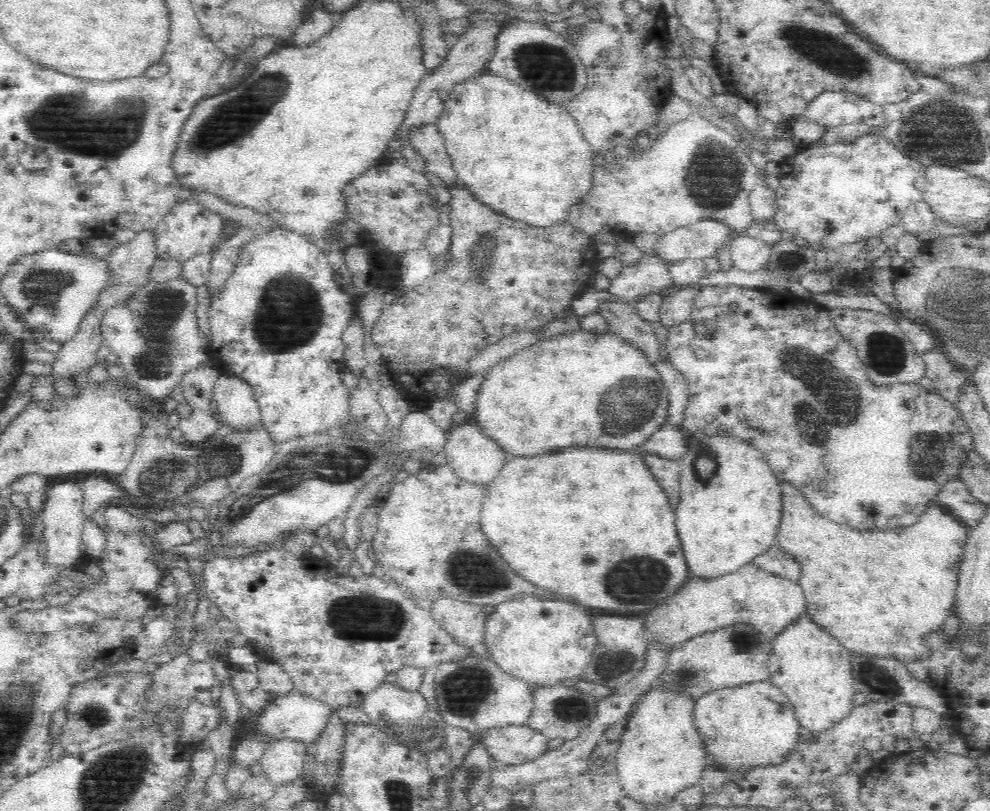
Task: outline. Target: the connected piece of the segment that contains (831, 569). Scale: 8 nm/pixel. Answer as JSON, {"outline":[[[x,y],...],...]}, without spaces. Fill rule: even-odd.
{"outline":[[[784,484],[782,490],[784,514],[777,534],[778,544],[786,552],[792,552],[802,564],[800,586],[804,588],[812,618],[844,648],[862,650],[862,654],[868,656],[866,659],[894,658],[907,664],[926,660],[932,654],[932,649],[924,638],[932,632],[943,632],[951,624],[950,614],[953,612],[950,612],[950,608],[956,596],[957,574],[968,527],[945,507],[935,503],[912,528],[902,528],[900,532],[888,530],[872,536],[826,520],[827,517],[812,510],[811,502],[802,490],[792,488],[790,484]]]}

